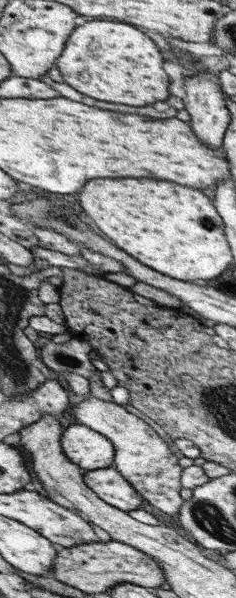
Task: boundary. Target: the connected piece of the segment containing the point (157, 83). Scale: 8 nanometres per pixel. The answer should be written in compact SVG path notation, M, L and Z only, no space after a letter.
M95 19L80 21L74 27L56 59L56 66L64 82L90 98L126 106L148 106L170 96L170 78L164 72L162 62L158 46L144 32L136 30L134 25Z

